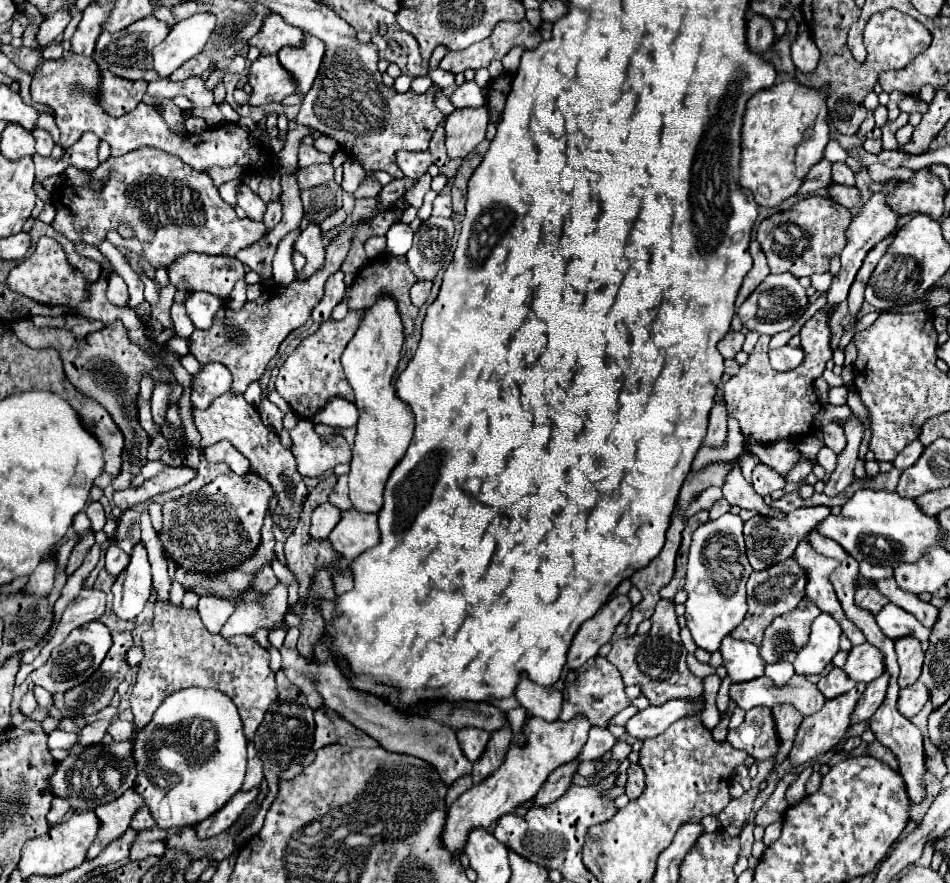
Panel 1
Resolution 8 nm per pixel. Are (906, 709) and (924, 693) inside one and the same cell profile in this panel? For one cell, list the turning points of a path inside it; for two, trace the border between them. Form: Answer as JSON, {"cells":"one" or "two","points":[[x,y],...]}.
{"cells":"one","points":[[914,699]]}

